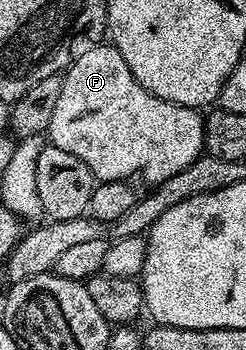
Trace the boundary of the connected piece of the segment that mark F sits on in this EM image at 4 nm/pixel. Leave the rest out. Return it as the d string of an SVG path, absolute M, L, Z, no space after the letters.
M100 45L89 49L89 53L81 53L67 68L61 98L57 100L57 109L53 109L53 121L46 134L51 135L50 146L65 149L65 153L73 153L73 157L85 161L96 180L122 183L140 175L148 185L158 185L193 165L195 159L204 154L204 122L204 116L196 108L170 103L146 91L137 77L129 73L129 65L125 65L125 57L121 57L119 50L113 45Z

